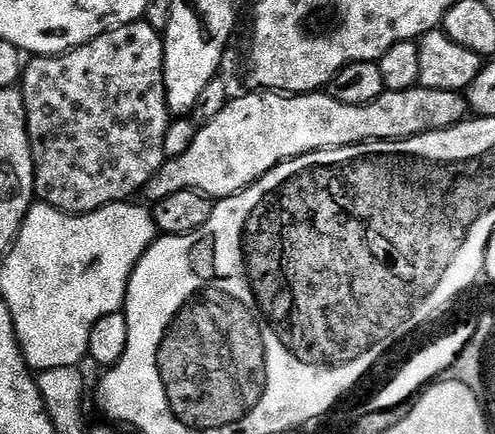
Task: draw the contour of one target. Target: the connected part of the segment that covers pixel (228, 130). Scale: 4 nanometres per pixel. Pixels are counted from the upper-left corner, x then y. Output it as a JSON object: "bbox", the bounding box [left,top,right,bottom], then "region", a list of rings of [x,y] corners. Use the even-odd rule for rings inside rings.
{"bbox":[184,88,468,198],"region":[[[409,88],[403,92],[383,92],[380,98],[364,106],[348,106],[336,102],[325,91],[309,94],[279,94],[265,90],[250,90],[247,96],[235,95],[230,103],[207,124],[197,129],[194,141],[184,151],[186,166],[190,166],[190,188],[211,198],[237,196],[238,193],[257,182],[265,172],[272,171],[284,160],[294,160],[309,152],[329,148],[351,148],[354,144],[368,144],[376,140],[409,140],[411,136],[423,136],[441,128],[460,124],[468,116],[468,105],[459,93],[432,90],[431,88]]]}

